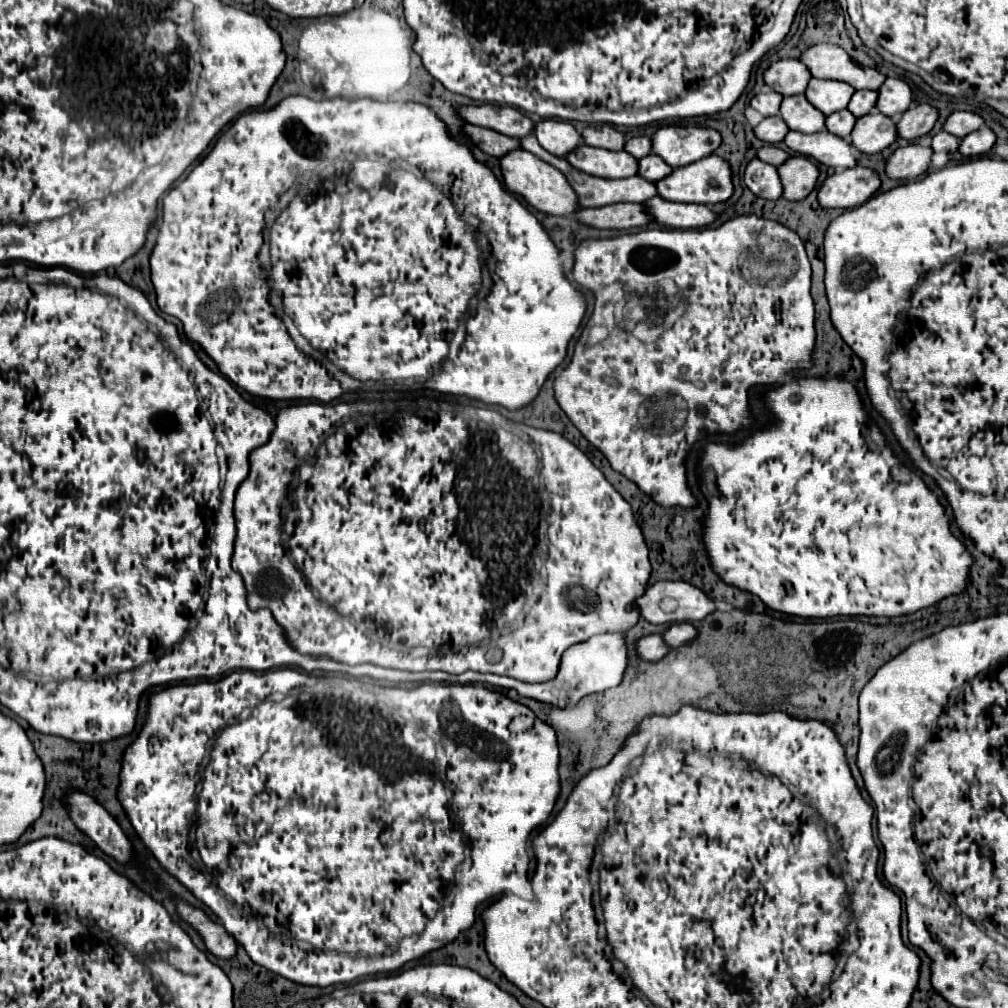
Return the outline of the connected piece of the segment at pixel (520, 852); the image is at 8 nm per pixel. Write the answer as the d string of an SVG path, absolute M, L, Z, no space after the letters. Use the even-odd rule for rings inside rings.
M280 668L280 670L272 670L272 672L264 672L264 674L256 674L255 671L253 672L251 670L240 670L240 672L232 672L232 674L224 676L224 678L220 678L220 680L216 680L216 682L206 682L206 680L204 680L204 682L196 682L196 684L176 684L176 686L168 686L168 688L164 688L164 690L160 690L160 692L154 692L154 694L150 694L150 698L148 698L148 712L146 712L146 718L144 718L144 726L142 726L140 734L136 736L136 740L134 740L130 746L126 746L124 756L122 756L122 768L120 768L118 800L120 800L122 808L124 808L124 812L126 812L128 820L130 820L130 824L134 826L136 834L140 836L142 844L154 854L154 858L160 862L160 866L162 866L168 874L172 874L180 884L184 884L186 888L190 888L192 894L194 894L196 898L200 898L200 900L212 910L212 914L222 922L222 926L224 926L226 932L236 940L236 944L242 946L242 948L246 950L246 954L254 960L254 964L264 966L264 968L270 968L270 972L276 972L276 974L284 976L286 980L292 980L292 982L304 984L304 986L326 988L326 986L330 986L330 984L332 984L332 986L336 986L336 984L350 984L350 982L356 982L356 980L360 980L360 978L364 978L364 976L374 976L374 974L398 970L400 966L406 964L406 960L422 958L424 954L428 954L428 952L432 952L432 950L438 950L438 948L444 948L446 944L454 942L454 940L458 938L458 934L464 932L464 928L470 930L470 928L474 926L474 922L476 922L476 908L478 908L482 902L492 900L496 894L502 894L502 892L514 892L514 894L516 894L516 892L526 892L526 900L532 900L532 896L530 896L530 894L532 894L532 886L530 886L530 880L528 880L530 856L528 856L528 852L526 852L526 840L528 840L528 836L532 834L534 828L542 826L542 824L550 818L550 814L552 814L552 810L554 810L554 806L556 806L556 800L558 800L558 796L560 796L560 774L558 774L560 752L558 752L558 738L556 738L556 732L554 732L552 726L548 726L546 722L542 722L540 718L536 718L536 714L534 714L530 708L526 708L524 704L520 704L520 702L516 702L516 700L504 696L502 692L488 690L488 688L484 688L482 684L438 684L438 686L436 686L436 684L422 684L422 686L418 686L418 688L406 690L406 688L374 686L374 684L368 684L368 682L362 682L362 680L356 680L356 678L346 678L346 676L312 676L312 686L304 688L302 692L292 692L292 694L284 696L282 700L266 700L266 698L269 698L272 694L276 694L276 692L284 694L284 688L296 688L296 686L300 686L300 684L308 684L308 674L302 674L302 672L292 670L292 668ZM250 708L252 708L252 712L250 712L244 720L232 722L232 716L226 718L226 716L228 716L226 710L232 710L230 714L234 714L234 718L240 718L240 716L242 716L244 712L248 712ZM400 716L408 716L408 718L412 718L412 720L420 720L422 728L424 728L432 738L420 728L420 724L412 724L412 722L404 722L404 724L402 724L404 718L400 718ZM220 728L222 728L222 732L214 738L214 742L212 742L212 746L210 746L210 762L204 767L201 790L197 793L198 798L196 804L196 784L198 784L198 780L196 780L196 768L202 764L202 758L204 758L204 754L206 754L208 742L212 740L212 734L218 732ZM434 738L438 738L438 740L442 742L442 748L448 752L448 780L450 780L450 790L448 790L448 780L446 780L446 778L438 778L438 774L436 774L436 748L438 748L438 744L436 744ZM192 820L194 820L194 826L196 826L196 848L198 848L198 854L200 854L202 868L204 868L204 872L208 872L208 874L212 876L212 880L216 880L216 886L218 886L220 890L212 884L212 880L210 880L208 876L204 876L204 874L198 872L196 862L190 858L188 844L186 844L186 836L188 836L188 830L190 830L190 826L192 826ZM448 908L464 910L464 912L462 912L462 916L448 916Z

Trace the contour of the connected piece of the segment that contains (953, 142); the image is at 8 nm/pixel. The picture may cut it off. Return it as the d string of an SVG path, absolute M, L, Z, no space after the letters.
M938 132L938 134L932 138L934 152L954 154L954 152L958 152L958 144L960 144L960 138L956 138L956 136L948 134L948 132Z

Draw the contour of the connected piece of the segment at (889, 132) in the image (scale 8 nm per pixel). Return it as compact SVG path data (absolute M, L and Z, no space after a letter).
M874 110L856 120L852 130L852 144L864 154L878 154L896 142L898 132L892 118Z

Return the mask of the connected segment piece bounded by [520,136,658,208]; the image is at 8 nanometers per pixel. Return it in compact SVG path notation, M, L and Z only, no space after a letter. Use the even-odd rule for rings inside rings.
M534 136L522 138L520 144L522 144L524 150L536 154L540 160L544 160L544 162L552 164L554 168L558 168L558 170L568 178L570 184L572 184L572 180L574 180L572 188L574 188L574 192L578 194L582 208L600 208L600 206L608 206L608 204L616 204L616 202L646 202L646 200L650 200L652 196L658 196L656 184L650 182L650 180L644 180L642 176L632 176L632 178L622 178L622 180L604 180L604 178L598 178L598 176L590 176L590 174L586 174L586 172L578 170L578 168L572 168L572 164L568 164L566 158L552 156L550 152L546 152L544 148L540 148L540 144L538 144L538 140L536 140Z

